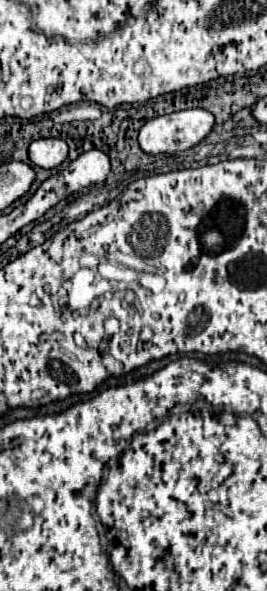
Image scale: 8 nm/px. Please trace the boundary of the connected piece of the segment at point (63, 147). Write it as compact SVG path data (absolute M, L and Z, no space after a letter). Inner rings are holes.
M39 138L31 142L29 158L41 168L57 168L67 160L67 144L61 138Z

